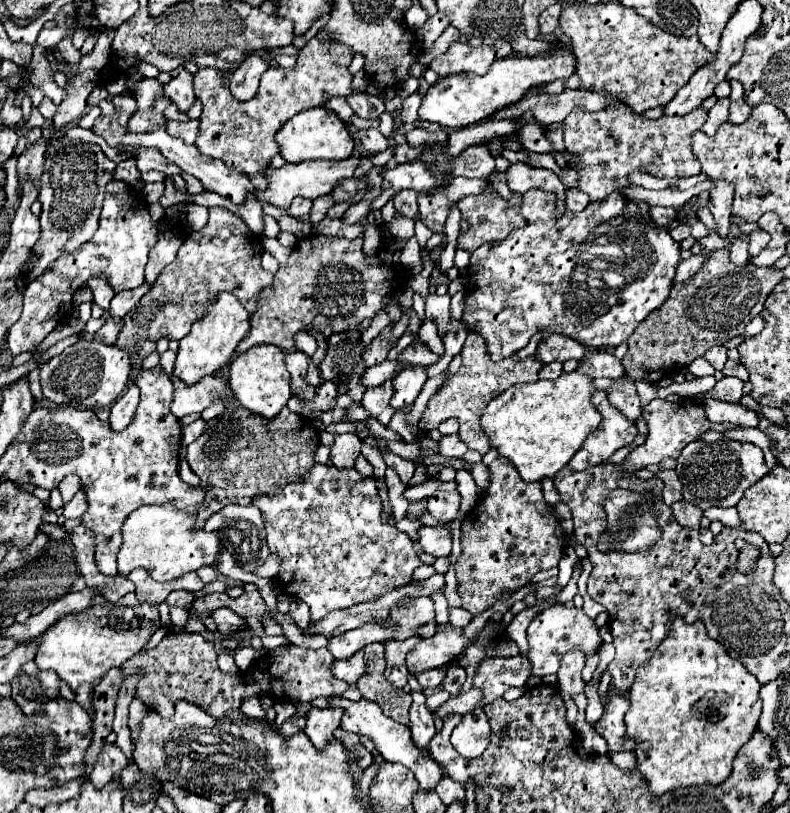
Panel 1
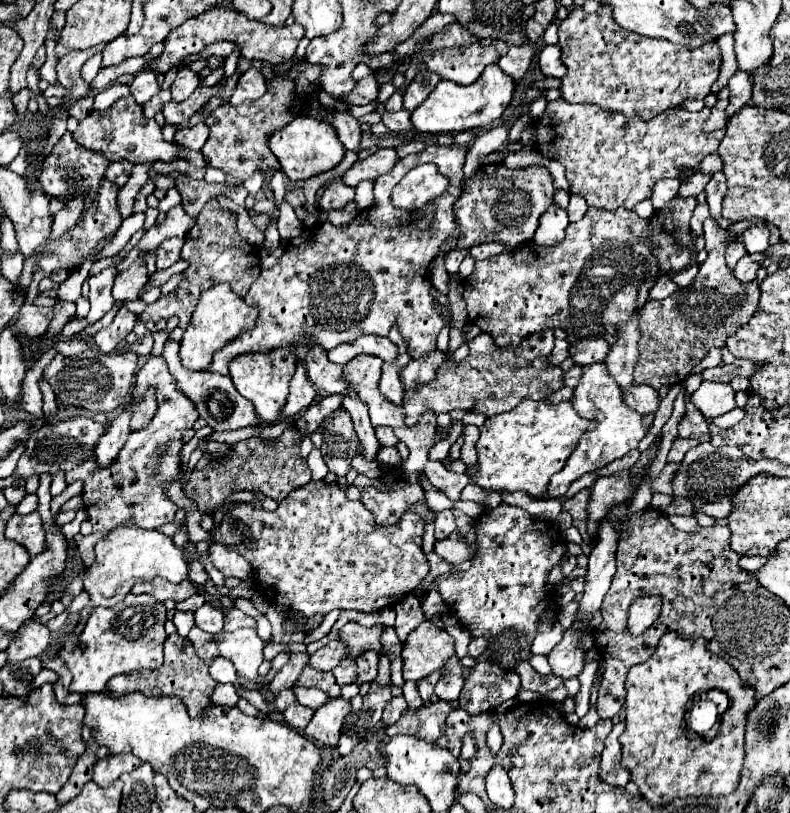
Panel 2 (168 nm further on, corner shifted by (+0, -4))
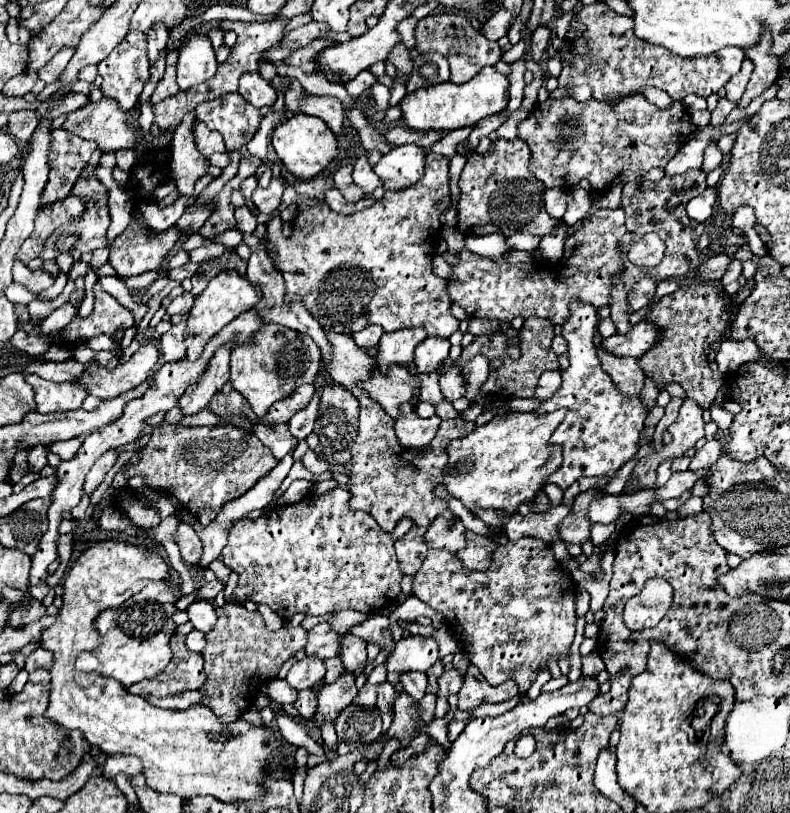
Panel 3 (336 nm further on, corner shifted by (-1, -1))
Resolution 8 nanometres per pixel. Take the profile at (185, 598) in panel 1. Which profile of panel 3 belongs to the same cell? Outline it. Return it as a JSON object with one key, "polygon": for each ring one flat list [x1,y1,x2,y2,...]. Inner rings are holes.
{"polygon":[[211,581,211,583,205,583,201,589,199,589,199,599,207,599,207,601,213,601,221,591,225,589,225,585,221,581]]}

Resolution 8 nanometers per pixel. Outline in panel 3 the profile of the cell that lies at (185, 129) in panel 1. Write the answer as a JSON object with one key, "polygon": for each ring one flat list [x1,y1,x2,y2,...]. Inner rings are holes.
{"polygon":[[195,121,195,145,197,145,197,149,201,151,203,157,209,157,215,151,227,153,221,133,211,131,203,121]]}

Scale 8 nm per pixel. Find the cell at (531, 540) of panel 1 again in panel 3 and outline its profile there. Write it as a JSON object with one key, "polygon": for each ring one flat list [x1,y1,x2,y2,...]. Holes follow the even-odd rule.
{"polygon":[[519,539,497,547,487,571,469,571,448,551,429,549,421,569,413,577,413,595,445,617,445,623,461,641,471,665,483,673,489,685,513,679,519,691,527,693,537,673,547,667,551,657,557,661,567,657,575,637,575,583,555,561,551,545,541,539]]}

